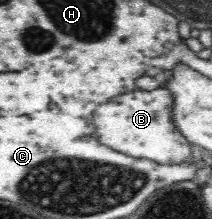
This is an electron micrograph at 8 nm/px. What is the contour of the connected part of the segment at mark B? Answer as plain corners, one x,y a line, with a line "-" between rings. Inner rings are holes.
164,87
151,91
137,89
100,105
90,120
91,134
104,145
130,157
164,166
181,165
190,160
192,147
173,127
169,119
170,110
171,97

